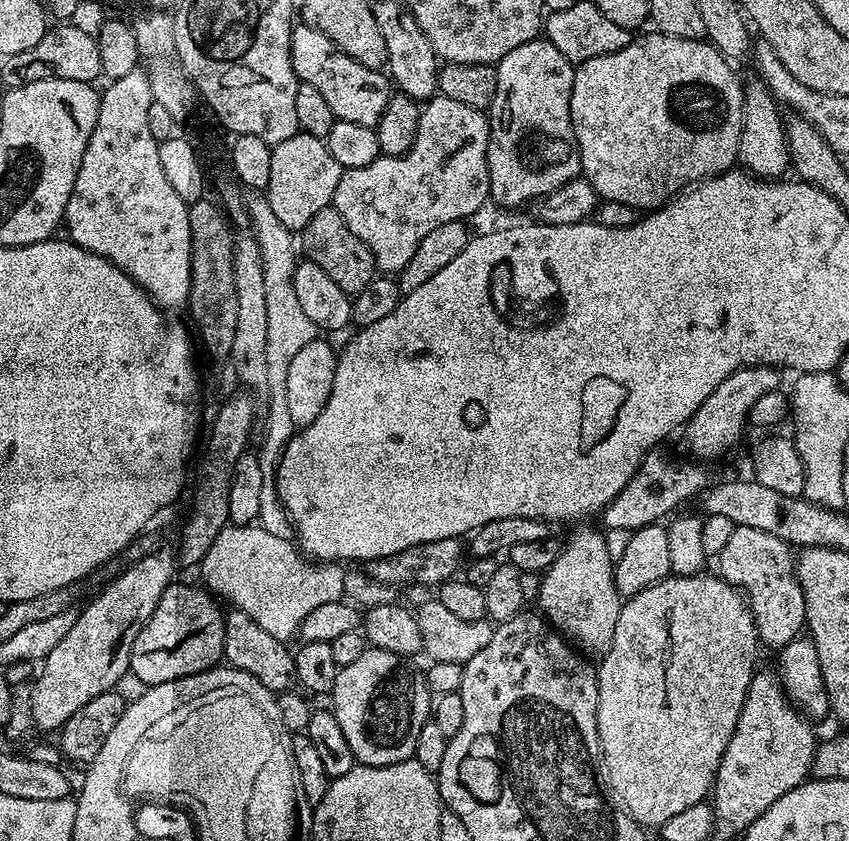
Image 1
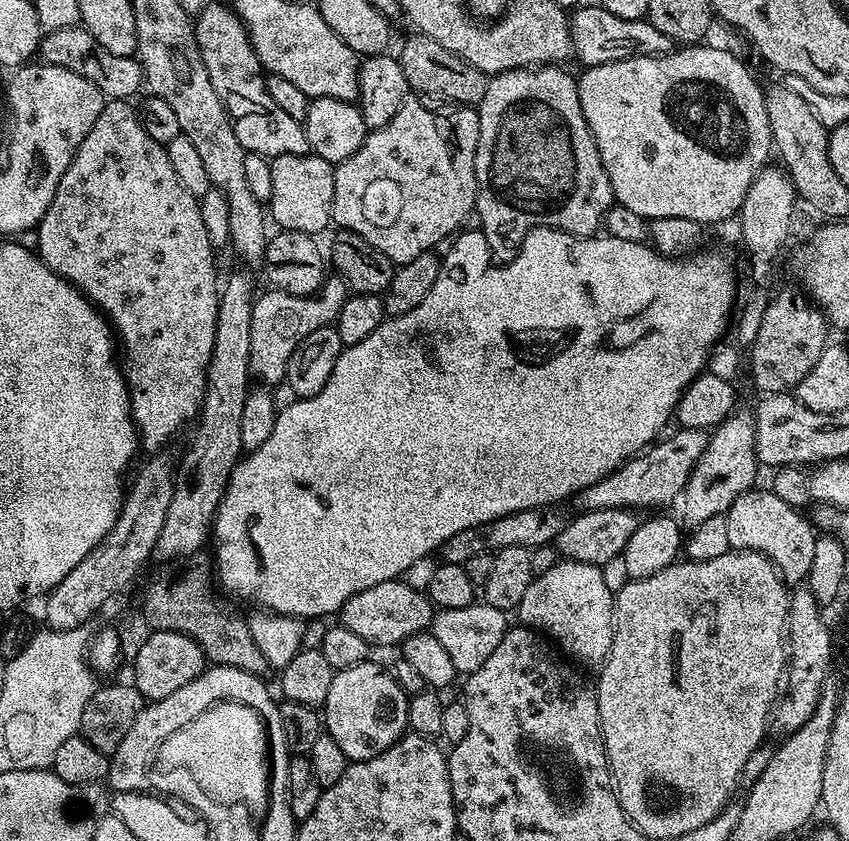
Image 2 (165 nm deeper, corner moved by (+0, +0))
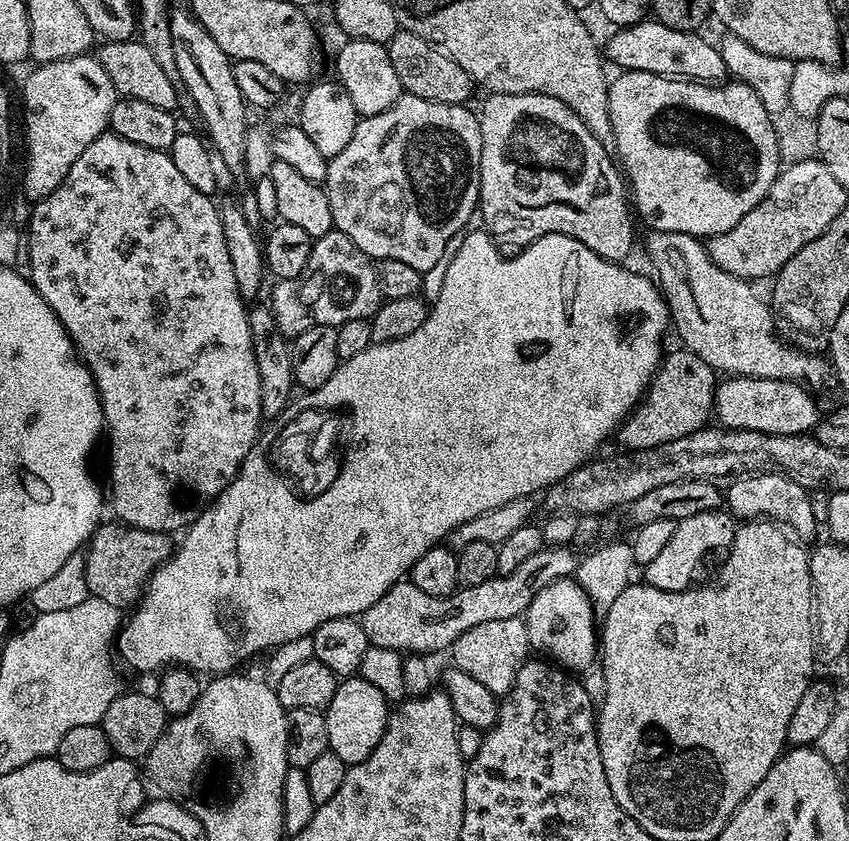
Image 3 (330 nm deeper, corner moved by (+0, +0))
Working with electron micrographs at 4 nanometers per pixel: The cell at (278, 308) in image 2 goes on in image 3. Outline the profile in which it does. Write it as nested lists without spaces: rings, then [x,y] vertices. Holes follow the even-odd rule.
[[[329,230],[324,235],[313,239],[310,258],[298,275],[289,280],[276,280],[273,285],[270,307],[276,319],[277,328],[288,338],[298,337],[316,324],[339,326],[351,320],[368,320],[380,309],[382,303],[380,273],[377,265],[365,252],[358,250],[358,246],[354,246],[354,242],[346,238],[346,234],[335,230]]]

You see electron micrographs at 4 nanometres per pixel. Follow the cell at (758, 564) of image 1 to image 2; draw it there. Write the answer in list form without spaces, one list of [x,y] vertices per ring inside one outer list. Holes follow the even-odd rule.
[[[753,490],[742,494],[723,517],[726,535],[730,538],[730,549],[760,552],[776,568],[785,585],[799,585],[807,581],[818,537],[817,529],[809,519],[800,515],[797,509],[782,502],[782,498],[778,498],[771,490]]]

